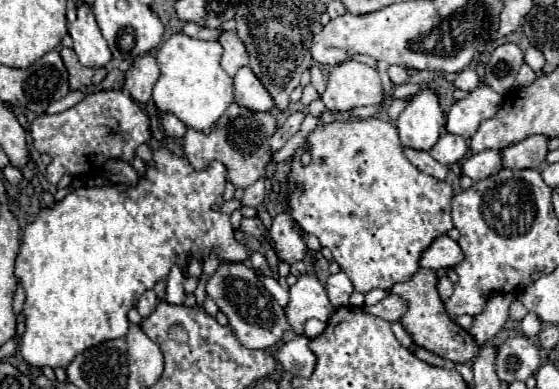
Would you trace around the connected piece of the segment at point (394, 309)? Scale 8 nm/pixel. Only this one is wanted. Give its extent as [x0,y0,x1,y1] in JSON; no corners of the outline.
[362,294,406,322]

